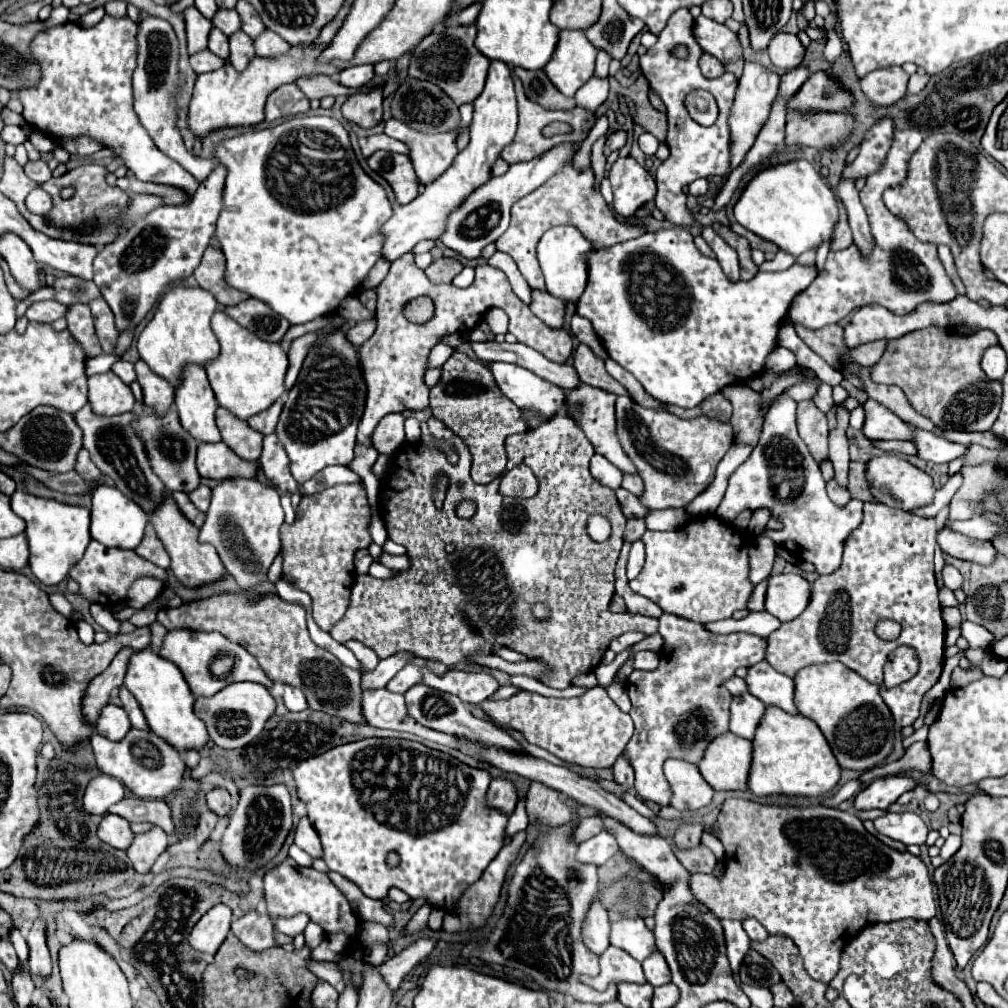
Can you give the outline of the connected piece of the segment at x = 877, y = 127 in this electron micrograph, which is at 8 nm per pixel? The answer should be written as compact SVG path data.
M883 119L883 121L875 123L871 127L871 131L865 133L857 159L845 167L841 177L859 179L859 177L873 175L873 171L879 171L879 167L883 167L883 159L887 159L891 139L893 139L891 119Z

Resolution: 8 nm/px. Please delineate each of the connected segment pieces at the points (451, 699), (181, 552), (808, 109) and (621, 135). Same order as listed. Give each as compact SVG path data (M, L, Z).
M417 683L415 687L411 687L405 693L405 701L407 701L409 715L415 717L425 727L431 727L431 729L437 729L437 731L443 731L443 733L451 733L451 735L465 735L465 737L469 737L473 741L487 743L487 745L497 745L497 747L511 749L511 751L523 751L521 745L513 737L509 737L507 733L503 733L497 727L487 727L485 721L473 717L469 707L457 695L447 695L447 693L439 691L439 689L433 689L433 687L427 687L423 683Z
M165 491L163 503L159 503L159 507L155 507L155 511L151 511L149 523L157 531L157 537L161 539L163 547L167 549L167 553L171 557L169 569L183 585L197 587L197 585L203 585L209 581L217 581L223 575L223 563L221 563L215 547L211 547L207 543L199 543L199 539L197 539L199 529L181 513L181 509L177 507L177 503L169 491Z
M819 69L787 99L787 113L847 113L857 103L855 95L839 79Z
M619 129L619 131L611 133L609 139L607 139L607 143L605 143L605 155L609 155L615 149L621 149L625 145L625 141L627 141L627 133L625 131Z

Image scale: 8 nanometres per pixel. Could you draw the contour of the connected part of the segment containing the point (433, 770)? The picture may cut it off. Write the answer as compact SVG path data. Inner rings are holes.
M371 737L339 745L299 763L293 777L297 795L307 805L307 817L319 833L325 865L353 881L371 899L385 899L389 887L399 887L411 899L425 899L437 909L453 911L467 887L481 877L483 869L505 845L509 815L487 805L489 771L469 767L417 741ZM389 851L397 851L401 857L399 867L393 871L385 867L385 853Z

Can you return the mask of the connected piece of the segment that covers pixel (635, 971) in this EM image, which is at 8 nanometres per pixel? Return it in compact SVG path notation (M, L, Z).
M609 947L601 957L601 975L591 979L591 985L599 991L605 991L611 981L615 983L643 983L645 975L641 969L641 963L635 961L627 951Z

